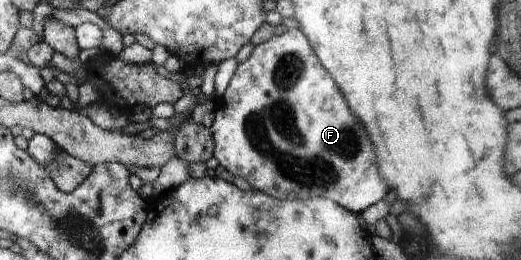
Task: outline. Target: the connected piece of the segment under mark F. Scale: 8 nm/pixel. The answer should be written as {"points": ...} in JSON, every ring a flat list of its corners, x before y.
{"points":[[289,28,255,46,249,59,238,63,218,103,213,125,209,127,214,140,212,157,229,173,242,177,252,189,277,199,291,199,295,195,297,199,327,198,353,213,361,213,385,197,387,185,379,177,365,127,351,115,343,95,321,67,299,28]]}

